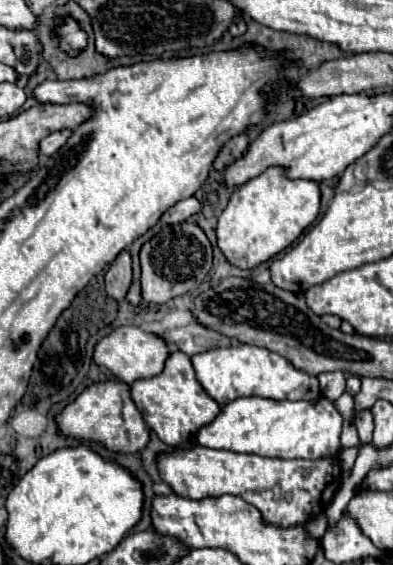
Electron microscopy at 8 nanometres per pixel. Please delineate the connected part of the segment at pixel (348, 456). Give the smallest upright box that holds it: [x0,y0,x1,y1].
[340,447,360,471]

